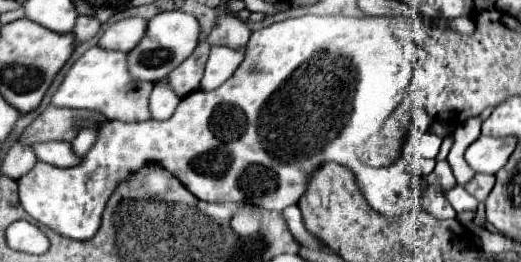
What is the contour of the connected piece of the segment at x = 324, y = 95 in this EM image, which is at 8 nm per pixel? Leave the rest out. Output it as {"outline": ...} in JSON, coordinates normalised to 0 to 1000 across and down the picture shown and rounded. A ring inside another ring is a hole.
{"outline":[[[578,61],[578,69],[555,69],[555,76],[543,76],[543,84],[532,84],[532,92],[520,92],[520,99],[512,99],[512,107],[501,107],[501,115],[493,115],[493,122],[486,122],[482,130],[482,153],[478,153],[478,183],[474,183],[474,214],[470,214],[470,229],[463,237],[463,252],[451,267],[451,282],[432,313],[432,321],[424,321],[420,336],[413,336],[413,344],[378,344],[378,351],[367,351],[363,366],[355,366],[347,389],[344,389],[344,405],[340,405],[340,420],[336,420],[336,435],[324,450],[324,458],[313,458],[313,466],[301,466],[301,458],[278,458],[278,466],[198,466],[198,473],[182,473],[182,466],[163,466],[159,481],[182,481],[186,496],[190,496],[190,511],[186,511],[186,542],[179,550],[179,565],[167,580],[167,595],[163,595],[163,611],[152,626],[152,634],[140,634],[140,641],[109,641],[109,634],[98,634],[98,626],[90,626],[90,618],[71,618],[52,664],[44,664],[36,687],[33,687],[33,702],[36,702],[36,763],[40,763],[40,786],[48,794],[48,809],[60,824],[60,832],[67,832],[71,847],[79,847],[79,855],[86,855],[90,870],[98,870],[98,878],[106,878],[106,885],[113,885],[117,901],[125,901],[125,908],[140,908],[140,916],[171,916],[182,885],[186,885],[186,870],[190,870],[190,855],[194,855],[194,817],[198,817],[198,794],[202,794],[202,779],[205,779],[205,763],[209,763],[209,748],[217,740],[217,725],[221,725],[221,710],[248,664],[248,656],[255,656],[255,649],[267,649],[274,626],[286,626],[286,618],[301,618],[301,626],[309,626],[317,649],[324,649],[370,748],[378,748],[382,763],[393,763],[393,771],[470,771],[470,779],[486,779],[486,786],[501,786],[501,794],[509,794],[509,802],[532,802],[532,809],[539,809],[543,794],[551,794],[551,786],[559,786],[559,779],[570,779],[570,763],[578,756],[578,740],[585,733],[585,710],[589,710],[589,687],[593,687],[593,672],[597,672],[597,656],[612,634],[612,626],[620,626],[620,618],[628,618],[628,611],[639,611],[639,618],[651,618],[651,626],[658,626],[655,634],[666,634],[681,672],[685,672],[685,702],[689,702],[689,718],[693,718],[693,740],[697,740],[697,756],[708,771],[708,786],[720,802],[720,809],[731,809],[735,824],[743,824],[747,840],[766,840],[770,847],[770,824],[777,824],[777,817],[785,817],[785,809],[793,809],[793,802],[808,802],[812,809],[812,824],[820,817],[820,824],[827,824],[827,832],[835,832],[835,840],[871,840],[873,824],[877,824],[877,809],[866,794],[866,779],[858,771],[858,748],[854,748],[854,733],[858,725],[866,725],[866,718],[873,718],[877,710],[877,695],[873,695],[873,672],[869,672],[869,656],[866,656],[866,641],[854,641],[854,618],[839,618],[837,626],[837,595],[812,595],[812,580],[816,580],[816,511],[829,511],[823,500],[816,500],[816,489],[823,481],[823,450],[808,450],[808,458],[800,458],[797,450],[797,473],[793,473],[793,496],[789,496],[789,511],[785,511],[785,527],[781,527],[781,550],[774,550],[774,573],[770,573],[770,595],[750,634],[743,634],[743,641],[720,641],[720,634],[708,634],[708,626],[701,626],[701,618],[693,618],[693,588],[697,576],[681,576],[685,561],[701,561],[701,542],[712,527],[712,519],[720,519],[720,580],[727,573],[727,534],[724,534],[724,504],[727,496],[727,481],[743,458],[743,443],[766,405],[766,389],[777,374],[777,366],[785,366],[785,359],[797,359],[797,382],[800,382],[800,397],[810,408],[808,420],[816,416],[816,221],[804,221],[804,191],[812,183],[808,176],[808,153],[804,153],[804,137],[812,137],[812,76],[804,76],[804,69],[789,69],[785,84],[789,84],[789,122],[793,122],[793,137],[785,130],[785,137],[762,137],[758,130],[758,115],[754,115],[754,76],[750,69],[758,69],[758,61],[731,61],[727,69],[670,69],[670,61]],[[793,565],[797,573],[804,573],[804,588],[812,595],[816,607],[835,607],[835,645],[827,664],[820,664],[814,672],[810,656],[804,656],[804,634],[800,626],[793,626]],[[812,683],[816,695],[816,729],[812,740],[804,737],[806,687]]]}

